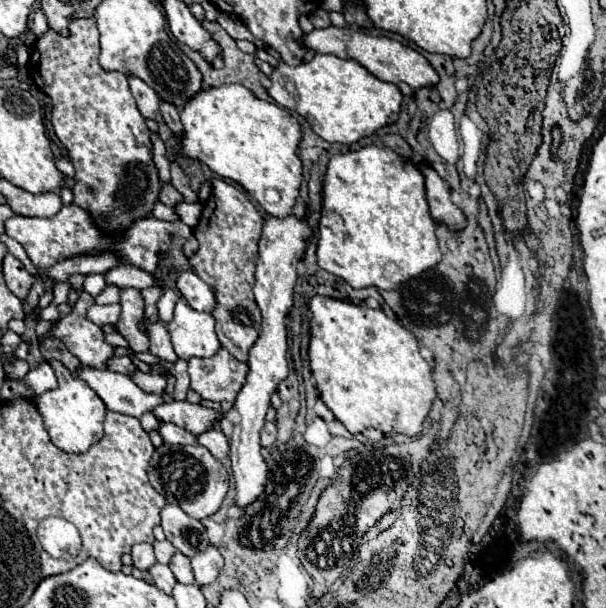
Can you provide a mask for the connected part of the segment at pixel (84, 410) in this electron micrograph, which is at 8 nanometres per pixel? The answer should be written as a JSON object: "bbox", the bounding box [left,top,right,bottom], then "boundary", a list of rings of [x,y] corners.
{"bbox":[34,360,106,452],"boundary":[[[52,360],[50,366],[56,372],[58,378],[58,388],[56,390],[48,390],[42,396],[38,396],[34,402],[40,410],[40,414],[44,416],[44,426],[52,438],[52,442],[66,450],[66,452],[86,452],[92,444],[98,444],[98,440],[104,434],[102,422],[104,422],[104,414],[106,414],[106,406],[104,402],[98,398],[98,394],[80,378],[74,378],[72,372],[58,360]]]}

